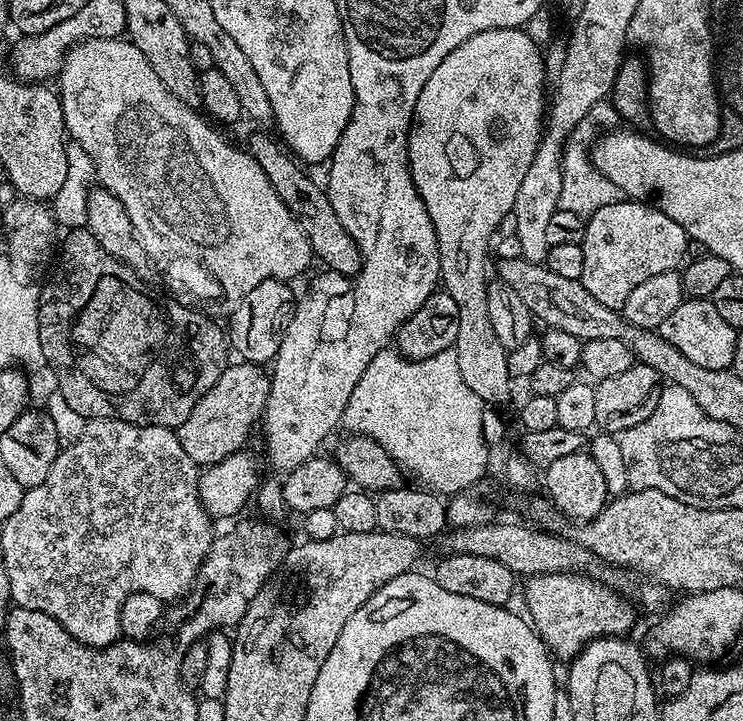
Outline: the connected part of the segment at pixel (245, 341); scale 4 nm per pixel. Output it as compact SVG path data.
M282 280L258 282L258 286L254 286L254 290L250 290L250 294L246 294L246 298L242 298L240 305L233 310L230 317L232 325L227 325L226 335L231 351L235 355L237 352L241 361L264 366L276 359L294 307L294 295L288 288L291 287Z

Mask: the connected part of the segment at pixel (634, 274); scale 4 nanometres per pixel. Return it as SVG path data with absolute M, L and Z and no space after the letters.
M620 199L616 204L602 206L592 216L587 217L584 225L584 257L582 258L582 278L580 284L602 302L602 306L623 309L626 298L630 298L630 290L646 282L646 278L654 278L654 274L666 274L681 267L688 251L689 238L674 222L674 218L666 218L662 210L652 208L649 204L641 204L638 200Z

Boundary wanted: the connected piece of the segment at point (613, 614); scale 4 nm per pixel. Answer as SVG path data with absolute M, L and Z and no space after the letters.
M559 572L529 576L525 584L528 585L524 588L524 604L528 607L530 623L557 661L570 662L591 640L598 640L601 636L623 637L636 624L637 605L627 595L617 592L595 576L582 572Z

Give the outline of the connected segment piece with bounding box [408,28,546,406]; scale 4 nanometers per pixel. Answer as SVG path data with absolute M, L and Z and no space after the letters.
M495 28L494 30L482 30L458 50L450 50L446 58L430 74L426 86L422 86L422 94L418 94L416 109L412 115L412 129L408 132L408 165L414 178L414 186L426 206L426 214L430 214L430 222L434 222L434 234L438 242L438 254L440 255L440 278L442 281L443 291L458 302L458 338L454 345L454 351L458 358L456 369L462 373L462 378L474 394L483 400L488 406L503 406L508 400L508 395L512 392L514 378L510 374L508 366L509 349L498 342L498 334L494 334L494 325L490 322L490 306L488 305L488 285L490 280L490 264L488 268L488 252L490 256L490 245L497 235L498 229L508 215L512 214L514 198L518 198L518 186L522 186L522 178L526 178L526 170L530 170L530 162L534 162L534 154L538 150L542 139L542 133L546 127L546 94L544 98L544 56L541 45L537 44L534 38L524 28Z

